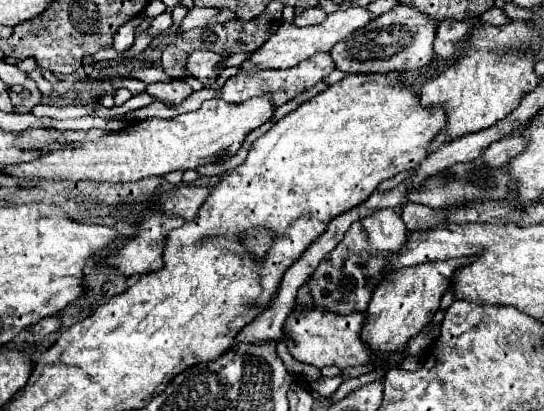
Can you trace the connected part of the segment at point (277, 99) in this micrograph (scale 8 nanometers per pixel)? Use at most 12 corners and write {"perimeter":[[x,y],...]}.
{"perimeter":[[310,56],[288,70],[236,74],[222,100],[240,104],[274,96],[286,104],[332,70],[332,58]]}

